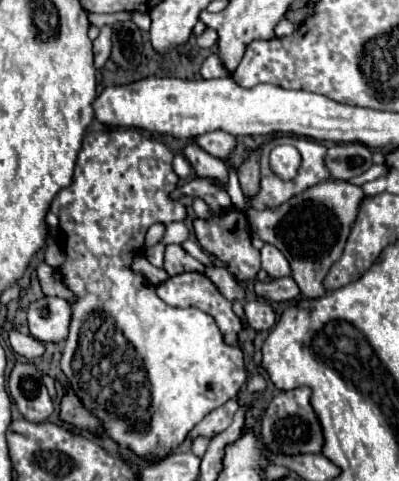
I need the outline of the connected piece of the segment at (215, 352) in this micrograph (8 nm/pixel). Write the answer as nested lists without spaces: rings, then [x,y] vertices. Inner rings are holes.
[[[111,129],[111,131],[89,131],[83,139],[83,149],[77,157],[77,165],[75,165],[75,173],[73,173],[73,183],[65,189],[59,191],[59,195],[55,197],[51,211],[59,215],[61,221],[61,229],[67,235],[65,241],[65,253],[67,253],[67,261],[65,265],[61,265],[57,271],[63,275],[67,287],[77,295],[77,303],[73,303],[73,321],[71,321],[71,329],[69,329],[69,337],[65,339],[65,349],[61,355],[61,369],[67,375],[67,381],[71,385],[71,389],[75,391],[75,395],[79,397],[79,401],[83,403],[83,407],[95,415],[105,431],[105,435],[109,439],[113,439],[119,447],[127,447],[133,455],[147,459],[151,463],[157,463],[161,459],[165,459],[167,455],[171,455],[189,435],[189,431],[213,409],[221,407],[223,403],[227,403],[229,399],[233,399],[237,395],[237,391],[243,387],[243,383],[247,381],[245,375],[245,363],[243,363],[243,353],[239,347],[231,347],[223,341],[223,335],[219,333],[213,317],[209,317],[207,313],[189,307],[189,309],[175,309],[171,305],[167,305],[165,301],[161,301],[155,295],[155,287],[143,285],[143,275],[133,273],[129,269],[129,263],[135,257],[133,247],[143,247],[147,229],[153,223],[173,223],[173,221],[181,221],[187,217],[187,209],[181,203],[173,203],[169,199],[169,193],[177,187],[179,177],[175,175],[173,167],[173,153],[159,141],[147,139],[143,135],[139,135],[135,129]]]

